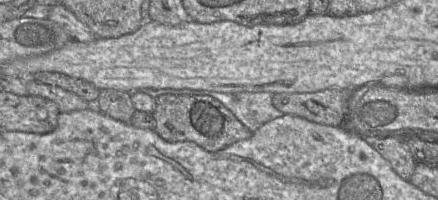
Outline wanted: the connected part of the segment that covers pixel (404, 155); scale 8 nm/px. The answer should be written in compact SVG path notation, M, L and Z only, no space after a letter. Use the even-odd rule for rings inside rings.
M405 132L379 138L371 146L390 163L402 179L410 181L417 162L407 146Z

